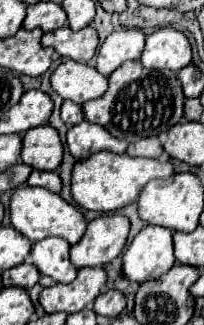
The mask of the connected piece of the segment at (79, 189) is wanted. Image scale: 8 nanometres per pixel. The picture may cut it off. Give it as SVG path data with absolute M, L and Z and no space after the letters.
M104 150L104 152L96 152L96 154L88 156L86 160L74 164L70 188L72 188L72 196L74 196L76 204L80 204L86 210L104 214L104 212L116 212L120 208L132 204L138 198L138 194L146 182L150 182L154 178L170 178L172 174L174 172L172 172L170 162L132 158L128 154L114 154L114 152Z

